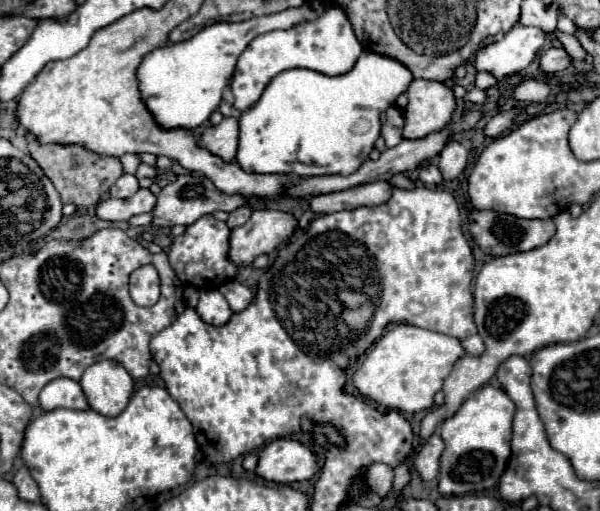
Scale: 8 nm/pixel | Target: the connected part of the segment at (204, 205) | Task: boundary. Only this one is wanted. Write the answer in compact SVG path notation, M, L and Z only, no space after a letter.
M181 175L177 177L175 183L167 185L161 189L161 193L157 195L157 203L153 207L153 225L157 227L173 227L173 225L191 225L193 221L197 221L203 215L209 215L213 211L233 211L241 205L247 205L251 201L257 201L255 197L233 197L233 195L225 195L221 193L207 177L193 177L193 175Z

